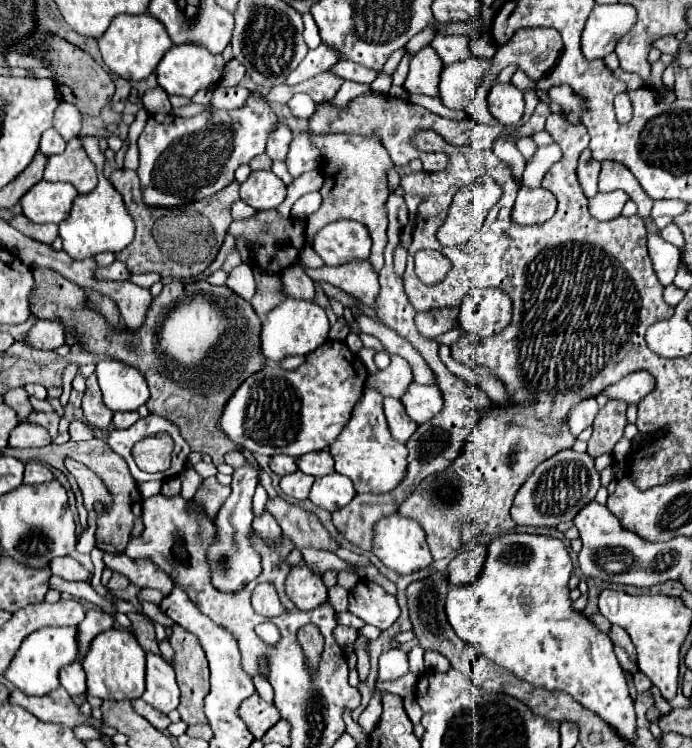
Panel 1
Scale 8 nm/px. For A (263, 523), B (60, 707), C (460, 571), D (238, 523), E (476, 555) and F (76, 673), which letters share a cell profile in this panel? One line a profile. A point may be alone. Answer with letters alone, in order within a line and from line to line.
A
B
C E
D
F

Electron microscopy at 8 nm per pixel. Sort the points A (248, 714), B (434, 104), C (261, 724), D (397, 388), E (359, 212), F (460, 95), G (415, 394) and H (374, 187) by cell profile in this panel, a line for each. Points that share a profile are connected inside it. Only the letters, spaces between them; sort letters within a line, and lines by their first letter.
A C
B
D
E H
F
G

